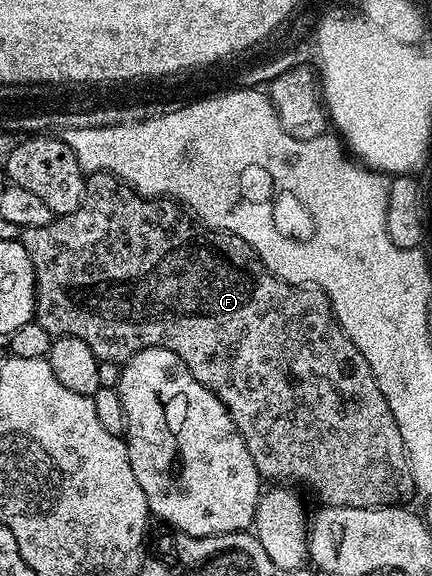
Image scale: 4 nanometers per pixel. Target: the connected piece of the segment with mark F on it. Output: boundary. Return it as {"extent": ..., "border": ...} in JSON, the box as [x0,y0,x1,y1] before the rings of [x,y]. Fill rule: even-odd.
{"extent":[18,171,416,509],"border":[[[101,171],[99,173],[87,174],[84,183],[84,198],[80,206],[76,208],[73,213],[65,213],[57,216],[46,227],[22,229],[20,230],[18,240],[21,241],[25,247],[30,247],[29,253],[34,253],[34,257],[30,257],[30,263],[32,265],[38,265],[38,267],[34,267],[34,275],[36,276],[36,315],[34,320],[46,329],[51,338],[73,337],[74,339],[82,339],[82,343],[86,343],[86,347],[90,347],[90,351],[94,351],[94,355],[100,362],[114,361],[123,363],[129,361],[138,351],[149,349],[150,347],[162,347],[163,349],[174,351],[178,355],[178,359],[182,359],[182,363],[186,363],[188,372],[194,375],[194,379],[198,379],[198,383],[205,385],[209,391],[224,404],[226,411],[230,415],[230,419],[234,419],[234,423],[246,443],[246,451],[250,451],[250,459],[254,459],[254,467],[258,467],[261,478],[268,480],[269,477],[272,483],[295,483],[297,486],[305,485],[306,488],[313,489],[313,491],[321,497],[321,502],[323,502],[324,505],[333,505],[334,507],[366,507],[367,509],[376,509],[380,505],[400,505],[401,503],[408,503],[408,500],[414,497],[416,488],[414,487],[414,479],[410,475],[410,463],[406,455],[406,443],[402,443],[402,431],[398,431],[398,423],[386,403],[386,395],[382,395],[382,391],[376,382],[376,377],[370,371],[370,363],[366,363],[362,351],[358,351],[358,347],[354,347],[354,343],[348,338],[346,331],[342,331],[342,327],[337,323],[330,299],[321,289],[302,285],[290,285],[288,282],[283,281],[281,277],[274,276],[273,273],[264,266],[259,255],[250,247],[250,243],[238,239],[238,235],[223,233],[221,229],[209,229],[207,225],[202,225],[199,220],[189,216],[179,204],[173,203],[168,199],[144,197],[140,193],[137,193],[132,186],[120,180],[119,177],[114,176],[113,173]]]}

